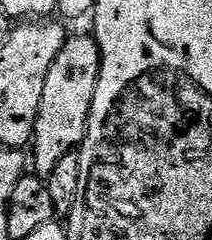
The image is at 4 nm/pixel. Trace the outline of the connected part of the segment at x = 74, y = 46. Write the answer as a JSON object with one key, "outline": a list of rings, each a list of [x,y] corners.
{"outline":[[[67,36],[60,55],[56,55],[52,67],[48,67],[48,79],[44,79],[44,96],[40,99],[40,111],[36,119],[32,142],[32,150],[34,149],[33,172],[37,176],[43,179],[49,178],[50,173],[56,171],[56,163],[60,163],[60,159],[64,159],[64,155],[75,152],[81,146],[82,140],[86,137],[88,119],[92,111],[92,99],[96,95],[96,83],[100,79],[101,66],[102,52],[93,36]]]}

